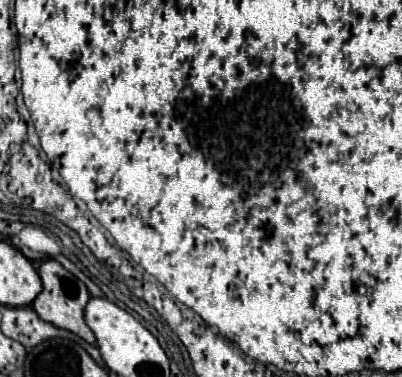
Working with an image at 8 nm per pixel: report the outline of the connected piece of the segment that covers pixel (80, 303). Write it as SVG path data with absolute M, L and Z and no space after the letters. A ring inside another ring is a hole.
M43 260L39 266L39 276L43 280L43 292L35 298L33 310L41 316L41 320L45 320L57 328L73 332L73 334L81 336L83 340L87 340L89 344L95 344L95 336L89 330L89 326L85 324L85 306L91 298L87 292L87 286L81 280L77 280L69 270L65 270L57 260Z

